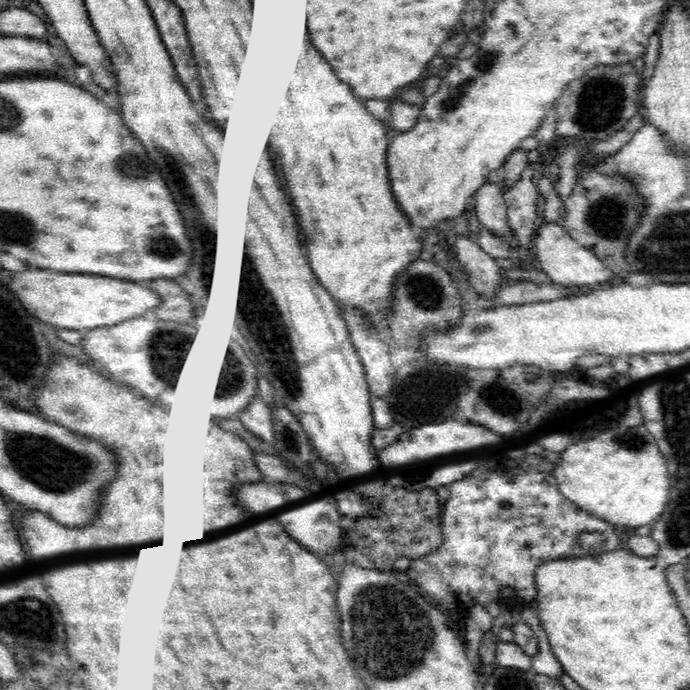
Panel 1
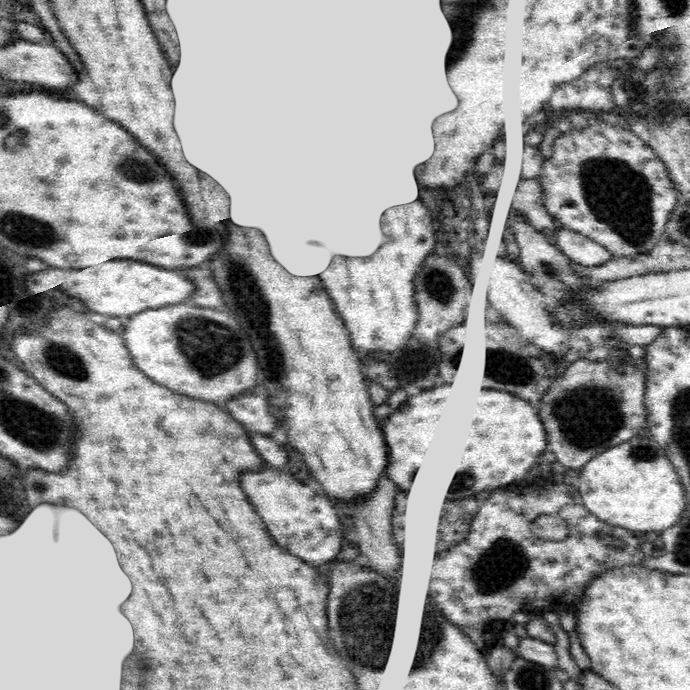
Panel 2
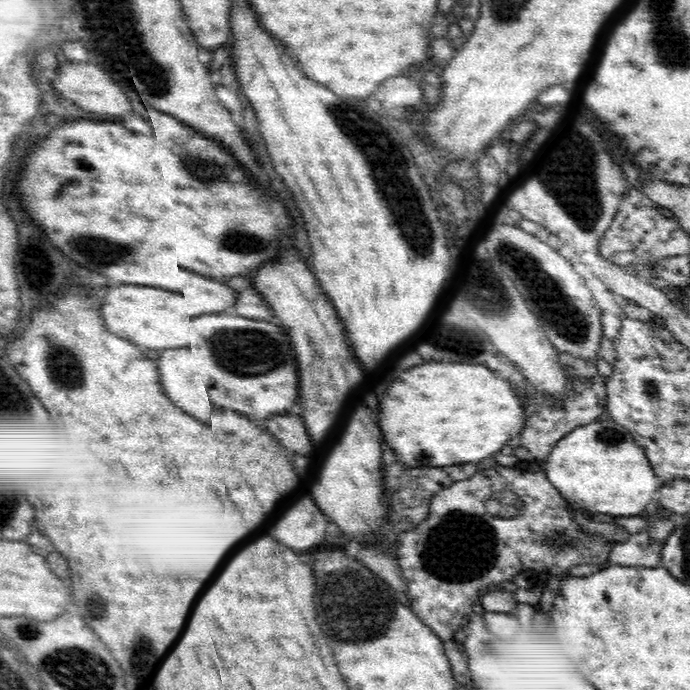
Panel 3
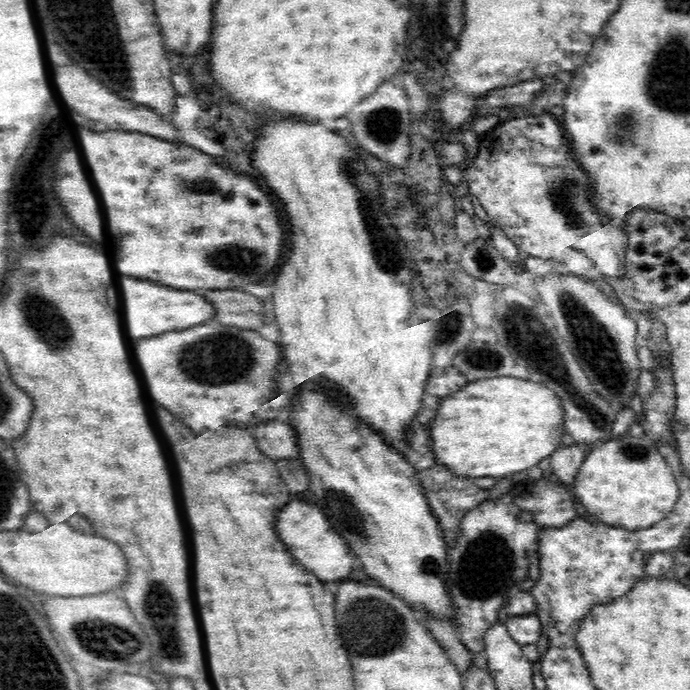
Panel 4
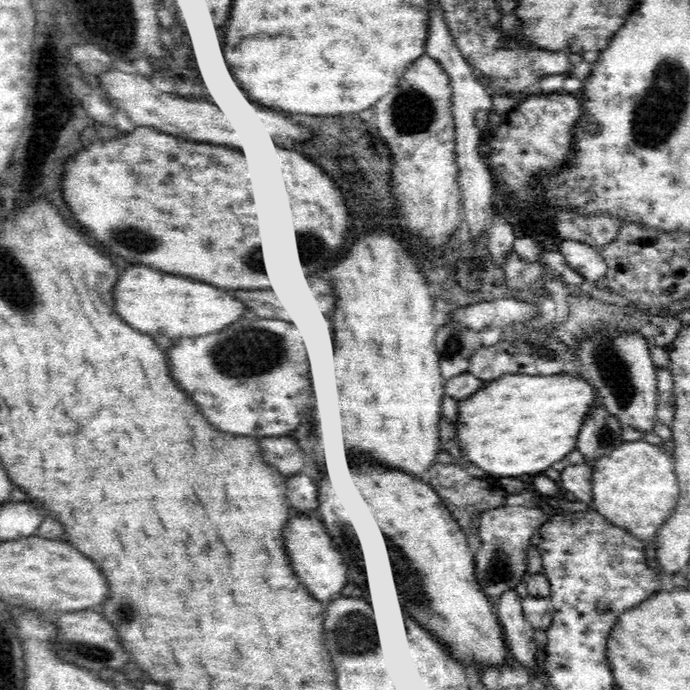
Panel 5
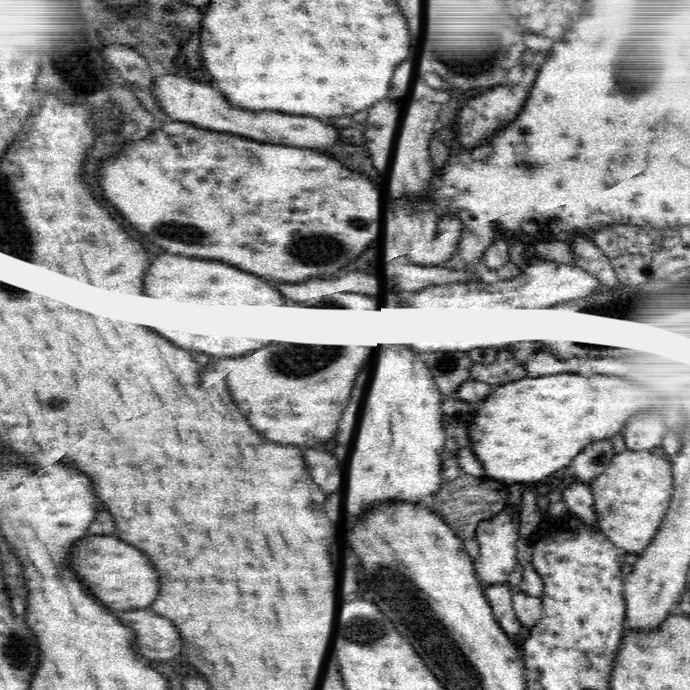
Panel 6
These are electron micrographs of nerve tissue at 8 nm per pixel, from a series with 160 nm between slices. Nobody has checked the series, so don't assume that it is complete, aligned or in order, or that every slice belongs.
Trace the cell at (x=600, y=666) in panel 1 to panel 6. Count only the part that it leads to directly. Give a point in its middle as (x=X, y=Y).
(x=685, y=689)

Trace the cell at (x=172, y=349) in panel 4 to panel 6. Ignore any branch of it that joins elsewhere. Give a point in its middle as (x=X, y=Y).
(x=293, y=393)

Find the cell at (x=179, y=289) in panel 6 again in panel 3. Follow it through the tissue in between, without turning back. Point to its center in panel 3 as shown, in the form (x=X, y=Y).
(x=155, y=319)

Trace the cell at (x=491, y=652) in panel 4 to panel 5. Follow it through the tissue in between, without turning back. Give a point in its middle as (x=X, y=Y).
(x=519, y=634)

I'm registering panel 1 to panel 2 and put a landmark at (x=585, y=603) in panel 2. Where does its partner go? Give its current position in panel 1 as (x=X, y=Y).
(x=561, y=597)

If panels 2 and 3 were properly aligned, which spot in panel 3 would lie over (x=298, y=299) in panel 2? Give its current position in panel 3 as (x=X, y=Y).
(x=317, y=310)

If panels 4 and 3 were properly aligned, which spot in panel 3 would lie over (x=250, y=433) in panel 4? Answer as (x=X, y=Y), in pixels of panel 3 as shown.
(x=279, y=437)

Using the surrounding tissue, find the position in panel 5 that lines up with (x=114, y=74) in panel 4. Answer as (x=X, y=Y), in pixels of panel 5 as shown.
(x=127, y=69)

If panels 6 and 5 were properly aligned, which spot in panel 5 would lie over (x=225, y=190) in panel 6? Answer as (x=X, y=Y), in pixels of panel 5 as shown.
(x=210, y=202)

